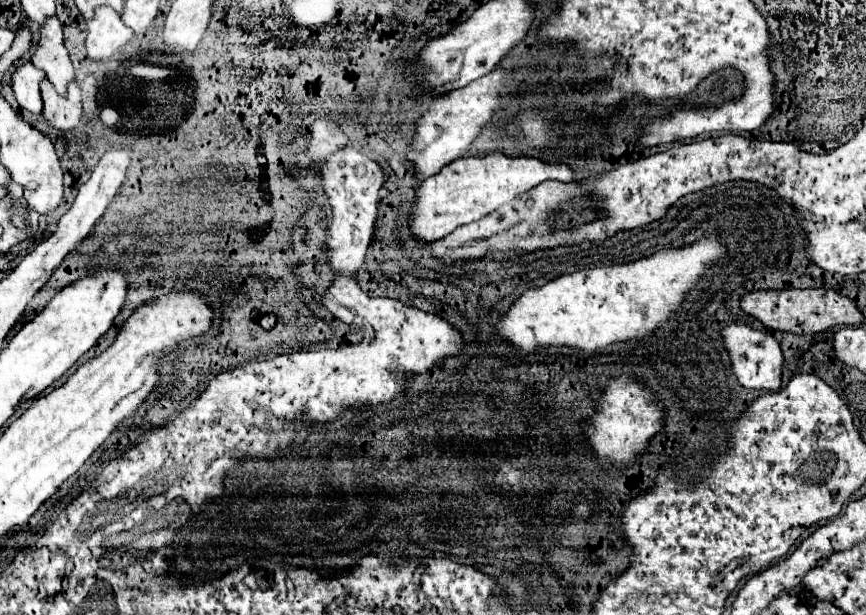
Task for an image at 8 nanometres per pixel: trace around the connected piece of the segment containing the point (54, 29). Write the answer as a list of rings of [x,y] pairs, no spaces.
[[[50,17],[50,21],[46,21],[40,31],[42,37],[32,55],[32,63],[38,69],[46,71],[48,81],[56,87],[62,97],[66,97],[68,85],[76,81],[76,71],[62,41],[62,25],[56,17]]]

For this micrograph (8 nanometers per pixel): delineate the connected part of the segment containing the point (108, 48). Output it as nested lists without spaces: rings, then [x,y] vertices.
[[[98,7],[94,19],[88,21],[88,37],[86,37],[88,55],[94,61],[110,61],[122,47],[126,47],[126,43],[130,43],[132,35],[134,35],[132,29],[122,23],[120,15],[114,9],[110,9],[110,7]]]

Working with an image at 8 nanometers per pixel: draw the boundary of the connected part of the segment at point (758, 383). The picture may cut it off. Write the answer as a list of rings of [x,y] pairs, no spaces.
[[[728,325],[722,329],[724,345],[732,359],[734,375],[740,379],[740,383],[748,389],[764,389],[764,391],[778,391],[782,385],[782,365],[784,355],[778,345],[778,341],[762,331],[754,331],[746,325]]]

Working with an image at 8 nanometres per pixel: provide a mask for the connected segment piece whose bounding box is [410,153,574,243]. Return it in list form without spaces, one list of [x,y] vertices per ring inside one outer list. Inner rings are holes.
[[[490,153],[486,157],[464,157],[464,159],[458,159],[458,161],[450,163],[450,165],[446,165],[440,173],[424,179],[420,183],[420,187],[416,189],[416,205],[414,205],[414,211],[412,211],[412,217],[410,217],[412,233],[420,241],[430,241],[430,243],[438,241],[438,239],[446,237],[448,233],[452,233],[454,229],[458,229],[460,225],[468,225],[472,221],[478,221],[478,219],[486,217],[494,209],[510,203],[514,197],[530,191],[532,187],[536,187],[538,183],[542,183],[546,179],[572,181],[574,179],[574,169],[570,165],[566,165],[566,163],[542,161],[538,157],[528,157],[528,155],[510,157],[510,155],[504,155],[504,153]]]

